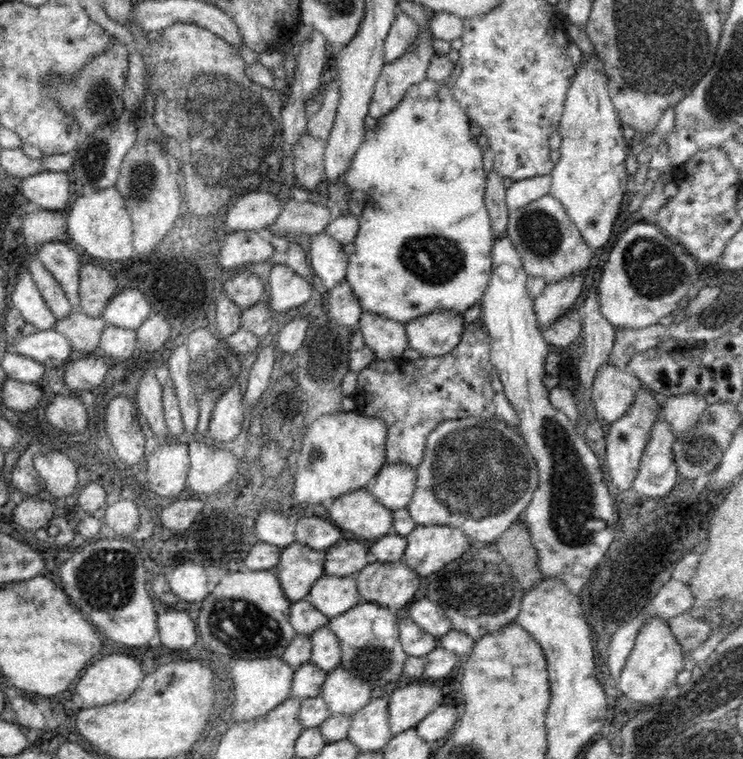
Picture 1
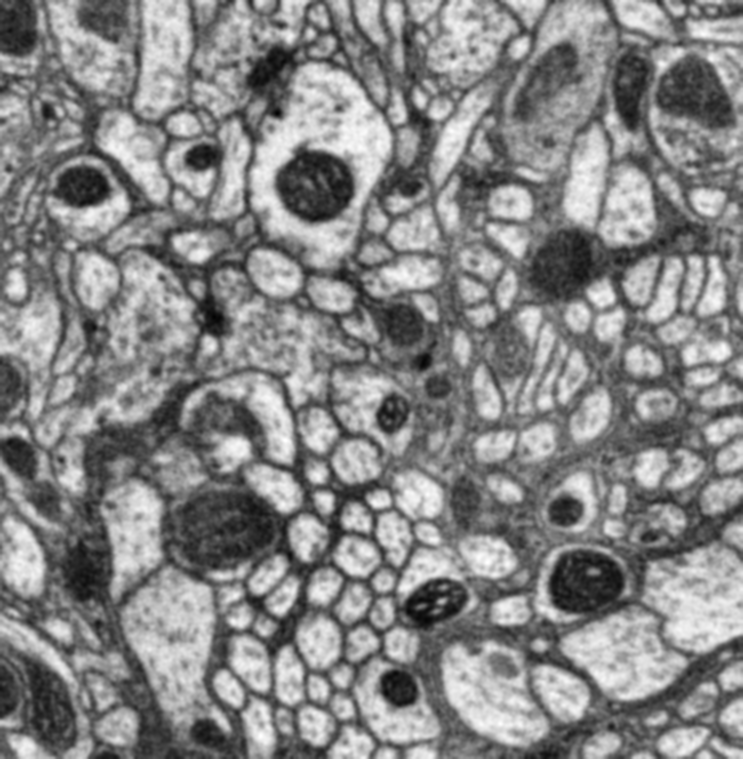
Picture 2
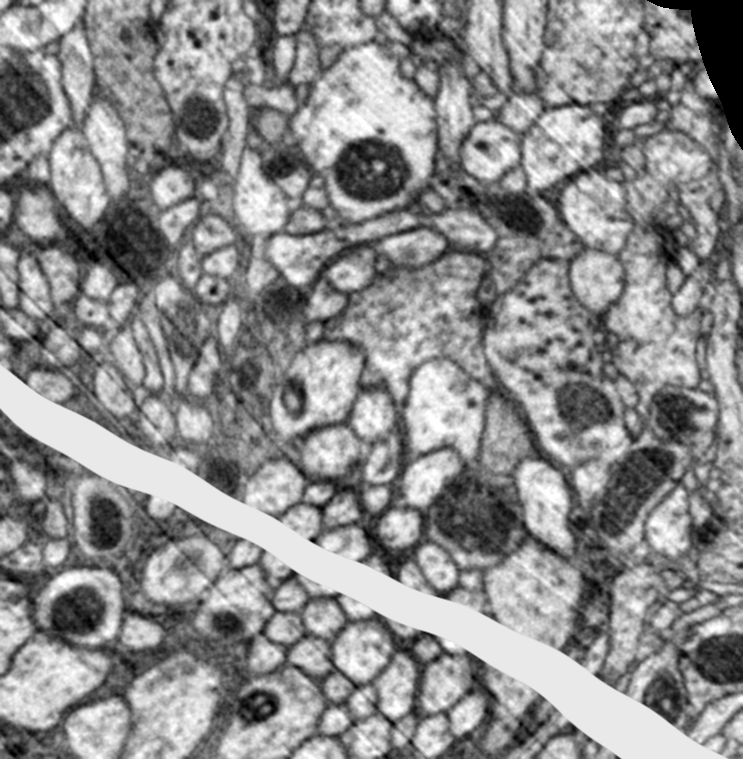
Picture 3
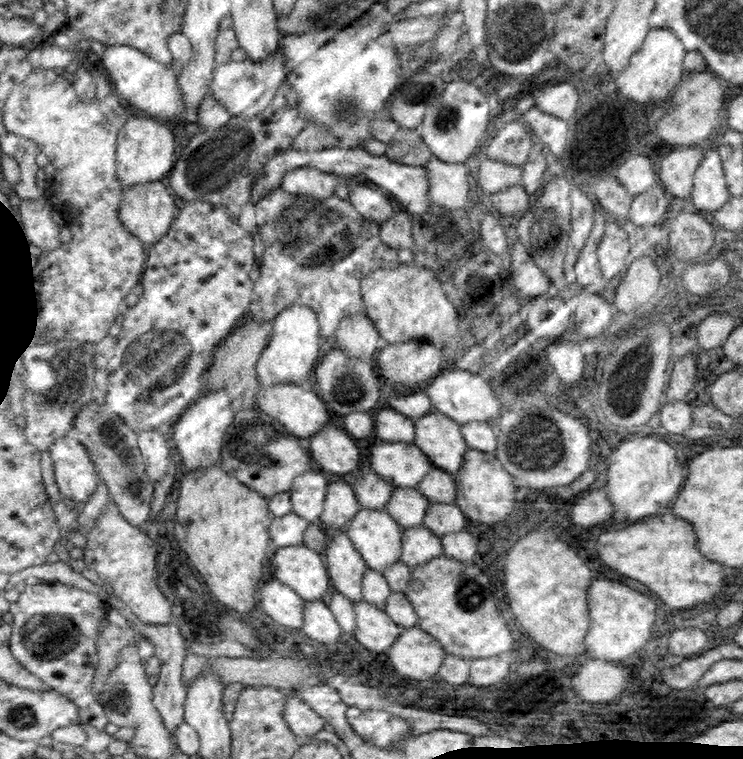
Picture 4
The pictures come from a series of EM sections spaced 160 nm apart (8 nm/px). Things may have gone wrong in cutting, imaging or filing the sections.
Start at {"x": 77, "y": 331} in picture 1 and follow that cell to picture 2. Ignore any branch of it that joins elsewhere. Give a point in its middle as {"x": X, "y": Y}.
{"x": 678, "y": 330}

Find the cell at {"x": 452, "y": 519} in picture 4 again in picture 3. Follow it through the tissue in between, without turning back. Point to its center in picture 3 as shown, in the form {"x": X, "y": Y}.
{"x": 285, "y": 628}

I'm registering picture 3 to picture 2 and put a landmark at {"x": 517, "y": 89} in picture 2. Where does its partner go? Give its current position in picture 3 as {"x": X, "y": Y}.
{"x": 172, "y": 75}

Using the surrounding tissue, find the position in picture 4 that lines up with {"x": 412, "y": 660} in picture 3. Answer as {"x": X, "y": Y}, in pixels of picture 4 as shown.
{"x": 334, "y": 557}

